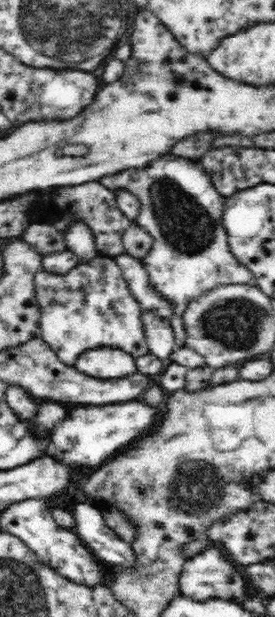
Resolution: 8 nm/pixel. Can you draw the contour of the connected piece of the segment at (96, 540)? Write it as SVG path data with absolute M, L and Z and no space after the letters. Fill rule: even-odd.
M78 503L72 514L75 534L83 544L108 567L122 569L135 565L135 553L131 542L125 542L110 529L98 508L92 504Z

